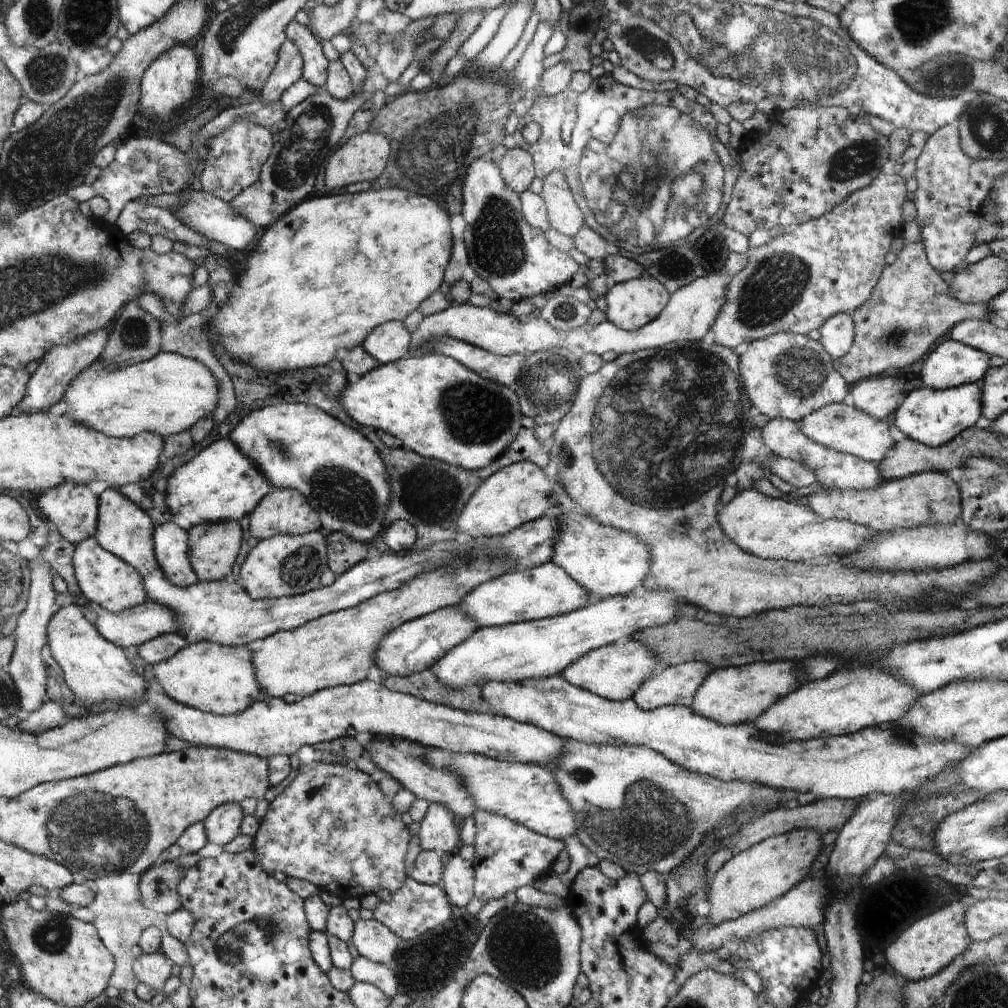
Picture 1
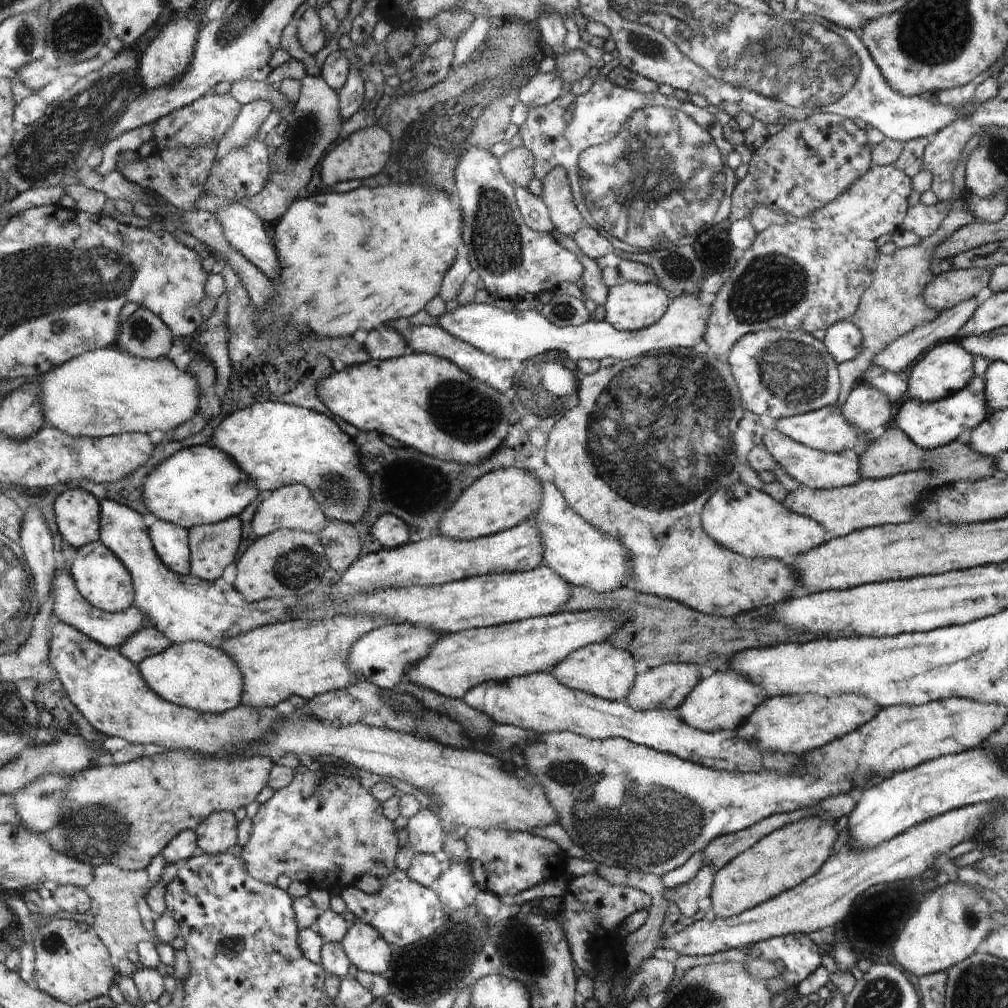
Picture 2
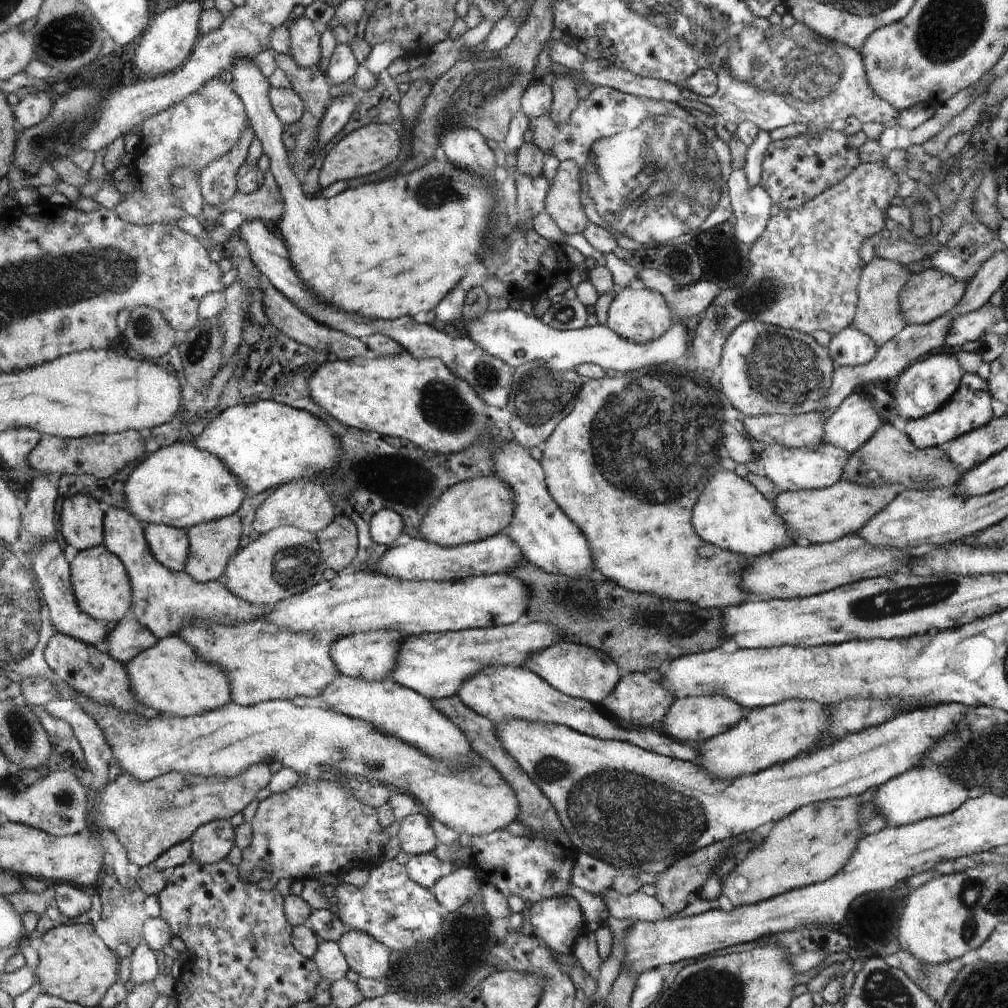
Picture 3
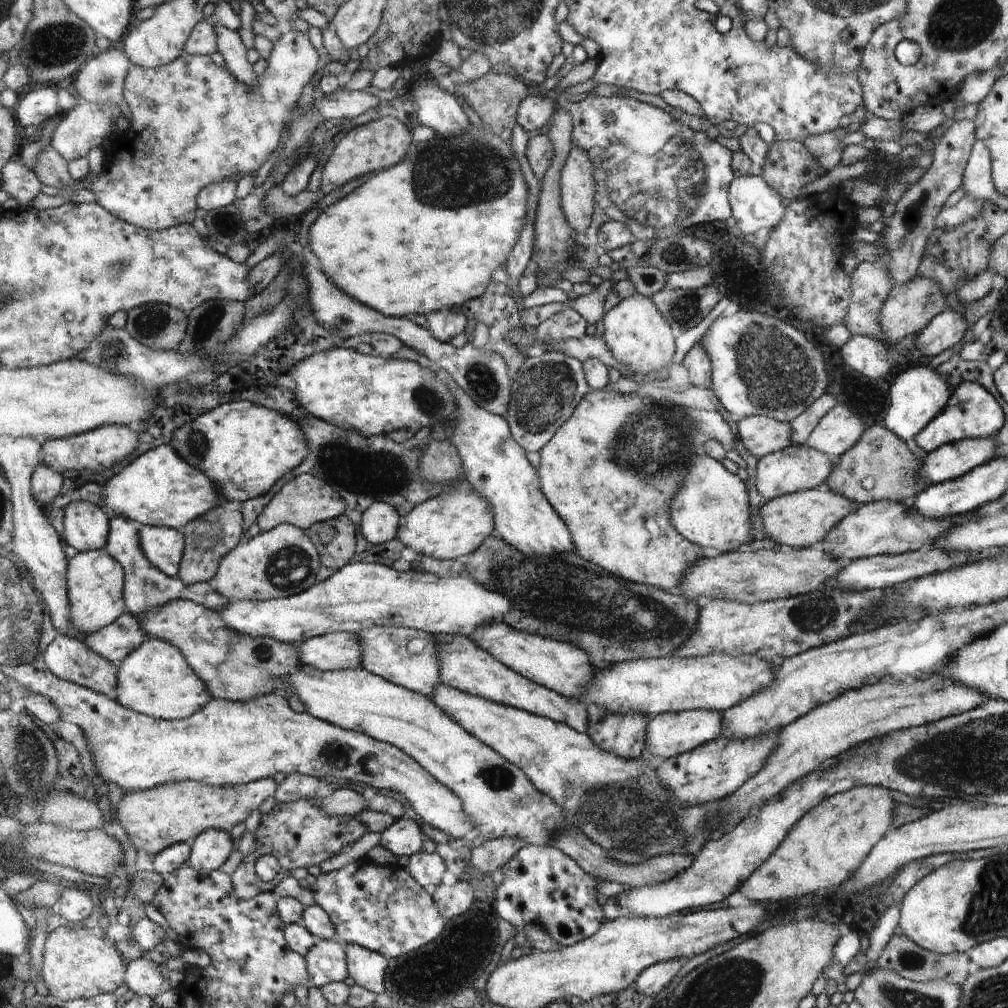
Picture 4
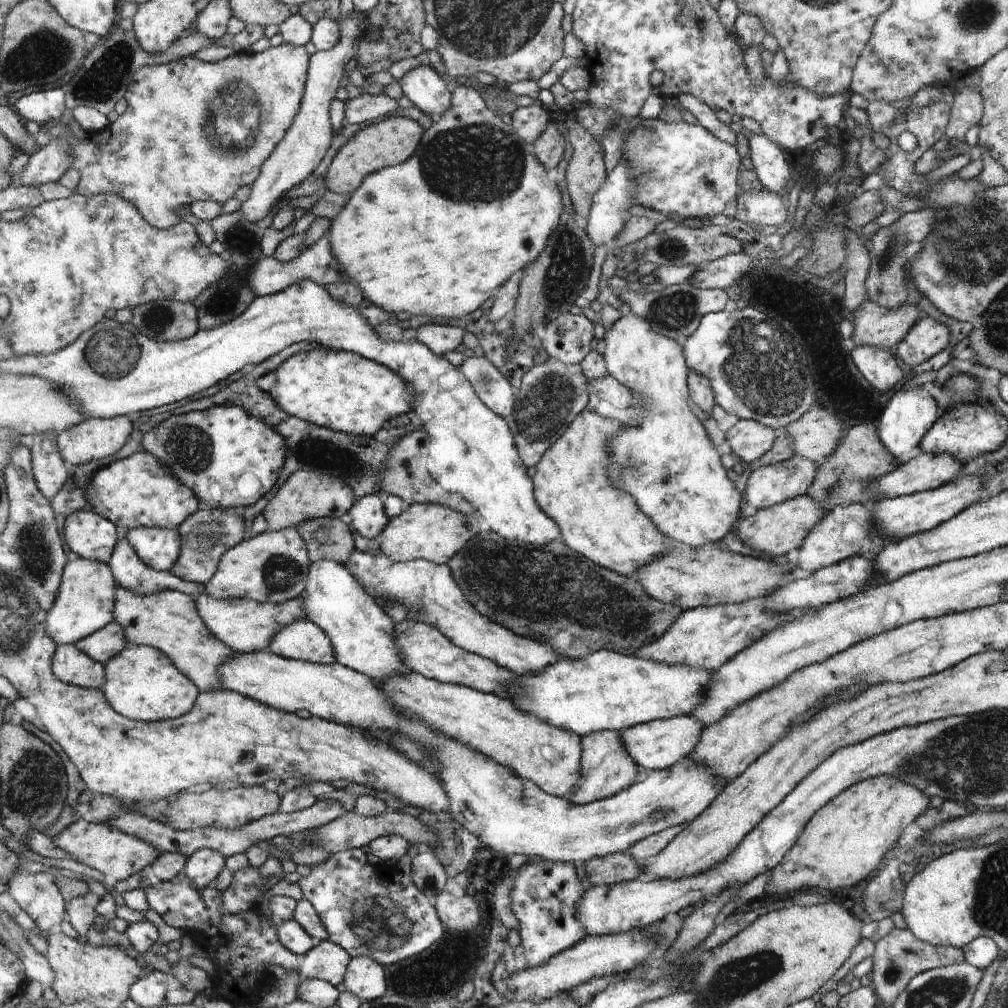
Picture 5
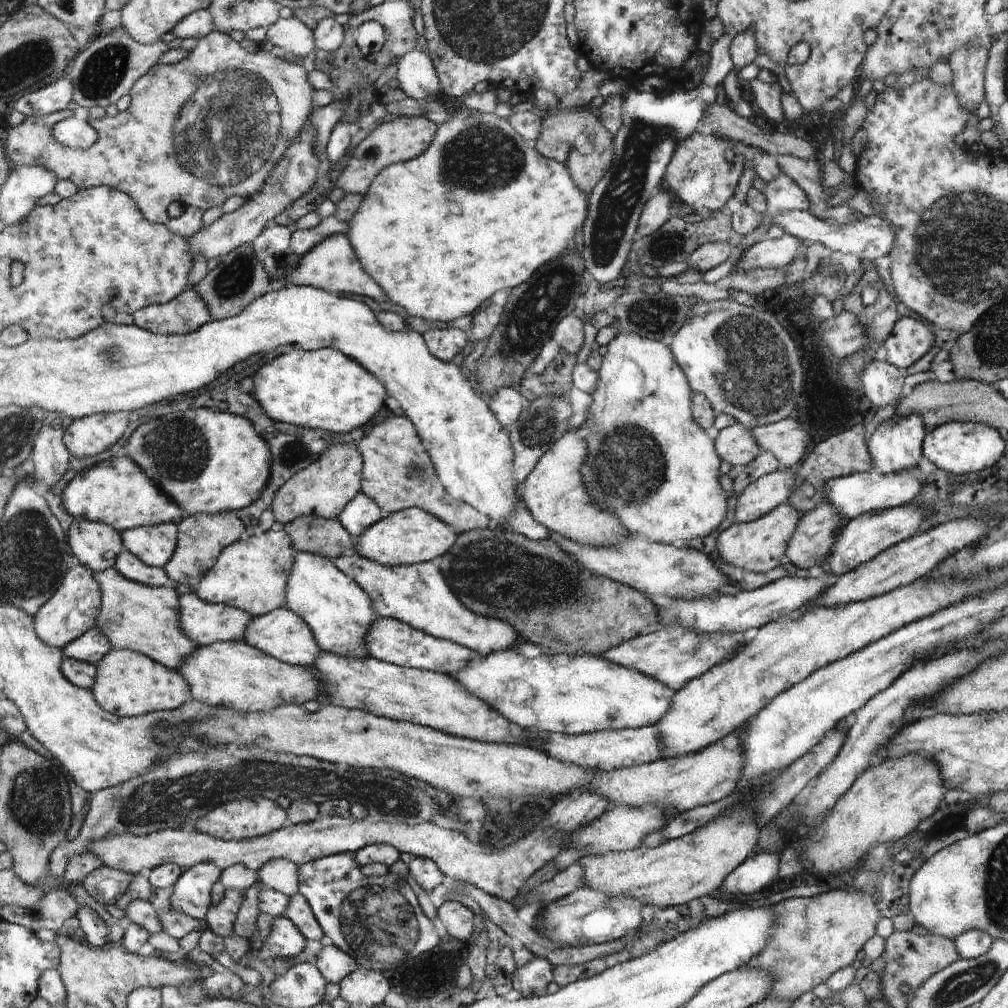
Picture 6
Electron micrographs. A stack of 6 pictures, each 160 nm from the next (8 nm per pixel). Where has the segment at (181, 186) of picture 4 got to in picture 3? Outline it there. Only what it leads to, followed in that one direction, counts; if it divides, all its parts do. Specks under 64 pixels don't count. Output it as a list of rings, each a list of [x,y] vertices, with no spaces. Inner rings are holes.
[[[297,16],[286,27],[286,31],[290,40],[286,51],[299,67],[310,67],[320,60],[320,36],[312,20]],[[222,78],[220,79],[212,79],[210,82],[204,83],[204,86],[201,86],[198,90],[196,90],[196,92],[193,95],[190,95],[188,98],[185,98],[182,102],[176,103],[174,106],[168,107],[166,110],[163,110],[162,112],[156,113],[155,115],[153,115],[152,117],[150,117],[149,119],[144,120],[144,124],[143,124],[143,130],[142,130],[142,143],[141,143],[141,147],[140,149],[143,152],[144,155],[144,182],[142,182],[142,184],[139,184],[139,186],[136,186],[136,182],[134,182],[135,184],[135,191],[133,193],[128,193],[128,194],[123,194],[123,201],[117,206],[116,208],[116,212],[124,219],[127,220],[128,222],[134,223],[134,224],[139,224],[139,225],[151,225],[151,224],[171,224],[174,225],[175,222],[182,216],[182,215],[186,215],[184,212],[184,209],[180,206],[180,201],[177,199],[177,197],[175,196],[175,194],[173,193],[173,182],[171,181],[171,172],[176,168],[176,167],[190,167],[192,170],[195,170],[197,173],[200,172],[204,167],[207,166],[207,164],[210,164],[212,162],[212,160],[217,159],[220,155],[223,155],[225,152],[228,152],[230,150],[232,150],[232,148],[234,148],[235,144],[237,142],[239,142],[239,138],[242,136],[243,134],[243,130],[250,125],[250,121],[248,120],[247,117],[247,113],[246,113],[246,106],[243,104],[243,101],[240,100],[240,97],[237,95],[237,93],[235,92],[235,89],[233,86],[228,86],[224,83],[224,80]]]

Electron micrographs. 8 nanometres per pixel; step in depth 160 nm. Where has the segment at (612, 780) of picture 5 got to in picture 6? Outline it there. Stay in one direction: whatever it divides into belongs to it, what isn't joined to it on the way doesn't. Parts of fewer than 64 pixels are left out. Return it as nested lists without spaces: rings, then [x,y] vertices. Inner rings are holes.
[[[594,787],[570,791],[548,807],[547,818],[540,825],[521,837],[507,838],[505,847],[499,850],[483,848],[475,839],[464,836],[460,831],[447,829],[436,822],[426,821],[409,825],[375,821],[369,816],[357,821],[351,817],[319,814],[313,821],[288,823],[278,831],[241,841],[225,841],[200,831],[188,833],[182,829],[162,829],[147,835],[133,832],[110,833],[106,838],[94,843],[90,851],[97,854],[106,866],[136,876],[140,873],[146,874],[164,863],[175,864],[185,870],[202,861],[213,862],[221,871],[233,864],[243,864],[246,868],[257,872],[264,863],[275,858],[288,859],[300,866],[328,855],[347,852],[355,854],[371,844],[389,844],[397,851],[433,860],[449,882],[468,883],[490,896],[512,902],[520,892],[520,888],[536,870],[551,862],[560,851],[567,848],[566,835],[571,835],[582,825],[595,821],[611,805],[611,800]]]

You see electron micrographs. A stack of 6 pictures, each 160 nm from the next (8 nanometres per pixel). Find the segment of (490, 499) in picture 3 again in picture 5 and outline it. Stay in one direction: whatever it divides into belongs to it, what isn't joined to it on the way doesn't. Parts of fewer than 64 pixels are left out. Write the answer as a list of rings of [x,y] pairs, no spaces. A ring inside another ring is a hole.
[[[418,503],[404,507],[401,514],[392,517],[378,539],[383,554],[392,560],[424,559],[437,565],[446,565],[478,533],[478,520],[474,513],[465,515],[441,504]]]

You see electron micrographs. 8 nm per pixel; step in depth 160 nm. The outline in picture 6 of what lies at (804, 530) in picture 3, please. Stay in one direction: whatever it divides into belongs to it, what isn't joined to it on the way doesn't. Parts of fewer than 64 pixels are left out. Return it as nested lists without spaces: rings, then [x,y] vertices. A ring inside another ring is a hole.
[[[790,503],[779,504],[774,510],[759,519],[750,522],[732,524],[721,532],[717,539],[718,552],[727,563],[750,569],[757,573],[765,573],[780,567],[785,561],[788,544],[792,540],[801,514]]]

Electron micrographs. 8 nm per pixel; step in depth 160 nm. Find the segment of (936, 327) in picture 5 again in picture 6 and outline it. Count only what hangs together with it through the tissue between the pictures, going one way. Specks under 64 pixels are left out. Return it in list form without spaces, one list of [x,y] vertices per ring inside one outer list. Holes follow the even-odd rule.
[[[903,317],[883,340],[882,359],[898,368],[908,368],[920,360],[934,342],[933,330],[912,317]]]

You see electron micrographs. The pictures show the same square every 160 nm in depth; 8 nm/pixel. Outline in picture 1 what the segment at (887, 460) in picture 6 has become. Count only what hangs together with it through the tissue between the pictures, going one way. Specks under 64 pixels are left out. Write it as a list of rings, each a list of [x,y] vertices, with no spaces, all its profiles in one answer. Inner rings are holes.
[[[954,339],[939,341],[924,360],[919,381],[933,389],[982,382],[991,356]]]

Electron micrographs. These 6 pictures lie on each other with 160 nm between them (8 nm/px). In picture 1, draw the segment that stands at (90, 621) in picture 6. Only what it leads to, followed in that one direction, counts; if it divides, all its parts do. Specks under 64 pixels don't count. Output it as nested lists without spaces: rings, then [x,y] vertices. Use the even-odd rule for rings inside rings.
[[[97,535],[77,545],[74,564],[83,594],[94,604],[110,612],[123,613],[148,602],[149,594],[145,588],[145,576],[140,569],[104,548]]]

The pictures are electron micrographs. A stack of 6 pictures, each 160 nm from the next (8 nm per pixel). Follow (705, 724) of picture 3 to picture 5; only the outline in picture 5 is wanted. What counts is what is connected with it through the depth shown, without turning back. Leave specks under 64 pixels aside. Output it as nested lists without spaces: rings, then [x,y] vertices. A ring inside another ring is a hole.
[[[689,714],[628,727],[621,732],[621,737],[627,753],[637,764],[655,771],[656,769],[670,769],[682,759],[688,758],[700,744],[702,732],[704,732],[703,724]]]

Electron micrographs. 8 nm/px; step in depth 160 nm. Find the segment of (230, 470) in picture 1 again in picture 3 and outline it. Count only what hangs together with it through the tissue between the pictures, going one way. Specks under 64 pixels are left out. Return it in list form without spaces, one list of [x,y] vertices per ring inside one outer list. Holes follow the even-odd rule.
[[[185,442],[156,447],[133,467],[125,489],[128,509],[144,524],[160,523],[184,530],[236,514],[248,498],[239,478],[218,457]]]

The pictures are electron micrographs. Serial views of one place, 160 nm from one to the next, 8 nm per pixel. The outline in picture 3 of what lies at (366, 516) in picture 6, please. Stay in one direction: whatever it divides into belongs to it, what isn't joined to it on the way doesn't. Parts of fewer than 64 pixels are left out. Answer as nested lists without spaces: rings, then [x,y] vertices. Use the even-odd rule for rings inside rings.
[[[380,509],[369,523],[372,540],[384,546],[404,540],[404,528],[402,517],[392,509]]]

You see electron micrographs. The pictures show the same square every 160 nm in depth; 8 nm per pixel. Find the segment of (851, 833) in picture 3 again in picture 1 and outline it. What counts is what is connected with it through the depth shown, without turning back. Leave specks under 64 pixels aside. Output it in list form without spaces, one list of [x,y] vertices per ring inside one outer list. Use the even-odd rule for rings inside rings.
[[[802,829],[784,833],[780,836],[768,837],[739,852],[727,860],[712,879],[709,903],[709,921],[717,925],[746,915],[750,911],[762,908],[786,895],[799,880],[808,876],[814,859],[818,856],[821,835],[814,829]]]

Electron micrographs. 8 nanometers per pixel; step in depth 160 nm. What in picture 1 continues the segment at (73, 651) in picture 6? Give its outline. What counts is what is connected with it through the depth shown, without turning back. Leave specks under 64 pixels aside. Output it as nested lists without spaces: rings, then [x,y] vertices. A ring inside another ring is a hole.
[[[180,633],[159,636],[140,647],[140,663],[153,665],[163,663],[165,660],[172,659],[186,646],[188,640]]]

